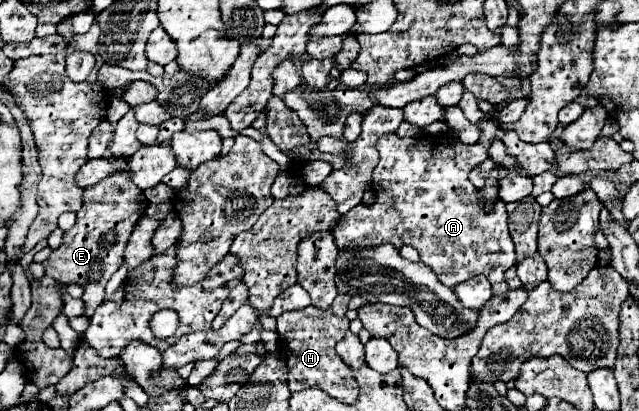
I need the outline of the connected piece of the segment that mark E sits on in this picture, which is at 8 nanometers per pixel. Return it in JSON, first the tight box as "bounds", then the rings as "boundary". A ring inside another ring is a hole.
{"bounds":[44,172,148,318],"boundary":[[[116,172],[102,182],[88,186],[82,196],[82,208],[76,212],[76,224],[64,232],[60,248],[52,250],[50,258],[44,262],[48,276],[62,284],[80,284],[84,288],[84,306],[86,318],[92,318],[96,306],[104,300],[104,288],[110,276],[124,262],[124,248],[130,240],[130,234],[136,222],[142,218],[148,200],[142,190],[130,182],[128,172]]]}

